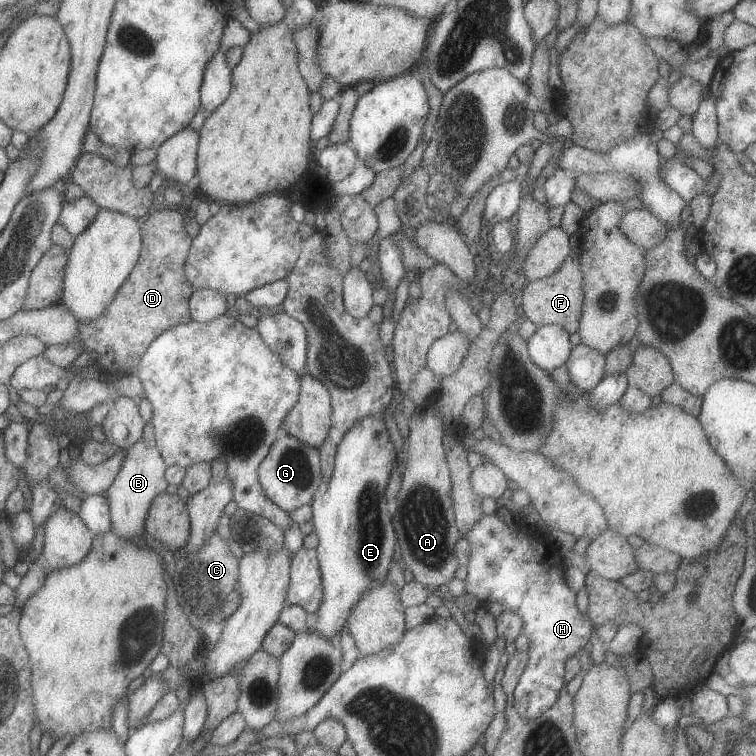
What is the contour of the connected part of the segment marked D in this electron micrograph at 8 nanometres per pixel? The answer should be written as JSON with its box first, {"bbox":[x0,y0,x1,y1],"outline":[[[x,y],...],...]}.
{"bbox":[44,208,193,382],"outline":[[[178,208],[159,210],[148,216],[141,224],[142,248],[138,262],[118,288],[114,300],[98,318],[78,321],[78,340],[47,345],[44,356],[52,364],[66,370],[80,354],[94,352],[93,367],[99,373],[99,382],[110,382],[125,374],[134,376],[140,356],[158,336],[174,325],[193,320],[189,311],[192,284],[184,272],[193,239],[185,229],[186,218]]]}

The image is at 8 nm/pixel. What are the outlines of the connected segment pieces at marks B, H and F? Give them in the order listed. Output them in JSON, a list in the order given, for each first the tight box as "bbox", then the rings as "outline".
[{"bbox":[107,422,169,539],"outline":[[[145,422],[142,438],[124,449],[124,460],[122,468],[119,468],[114,482],[107,488],[107,499],[112,519],[112,530],[122,538],[133,539],[141,535],[145,530],[144,522],[152,500],[166,491],[169,482],[166,480],[165,472],[167,464],[158,450],[154,425]]]},{"bbox":[465,512,593,718],"outline":[[[495,512],[482,515],[476,526],[466,534],[470,542],[470,562],[467,566],[465,592],[478,599],[480,605],[491,602],[500,604],[503,610],[512,610],[522,616],[522,632],[529,640],[528,664],[520,675],[514,689],[514,709],[522,718],[538,718],[546,709],[552,708],[566,685],[565,664],[578,650],[586,646],[592,636],[593,622],[586,618],[576,604],[574,590],[566,584],[565,556],[551,543],[548,537],[536,533],[524,521],[523,515],[514,517],[512,524],[506,524]]]},{"bbox":[518,254,583,335],"outline":[[[578,254],[568,255],[558,272],[544,279],[530,281],[528,286],[522,287],[518,293],[519,303],[523,306],[525,316],[530,319],[538,329],[548,324],[558,324],[570,335],[577,332],[583,307],[583,274]]]}]

